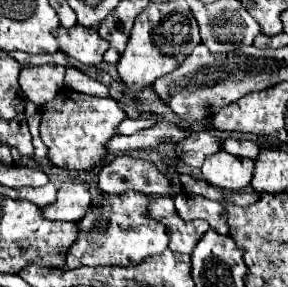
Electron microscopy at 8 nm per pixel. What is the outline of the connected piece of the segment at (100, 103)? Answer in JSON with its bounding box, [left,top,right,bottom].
[41,88,127,170]

